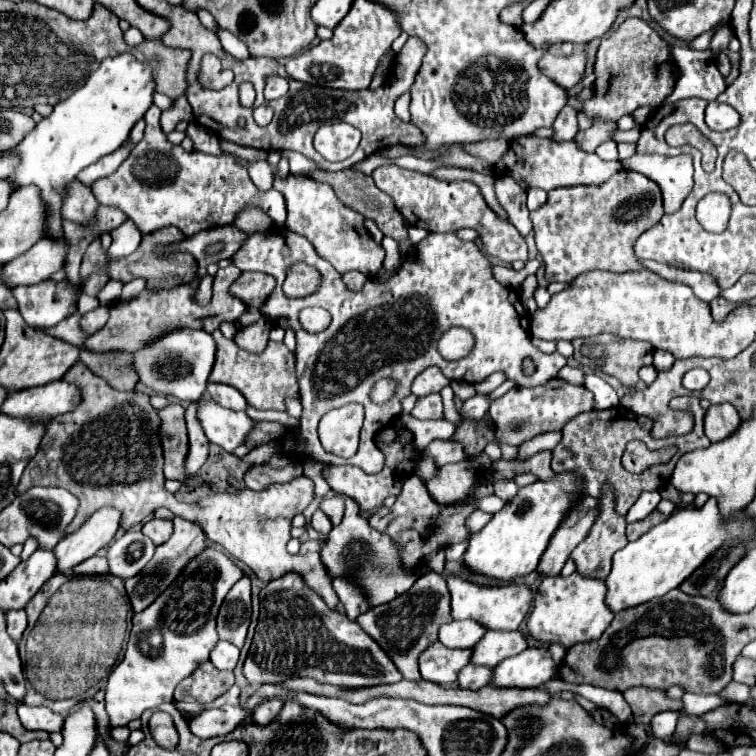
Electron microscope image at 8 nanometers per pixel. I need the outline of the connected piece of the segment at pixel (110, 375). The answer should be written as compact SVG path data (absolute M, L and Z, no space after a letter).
M80 354L80 360L116 390L132 390L138 382L128 362L132 356L122 354Z

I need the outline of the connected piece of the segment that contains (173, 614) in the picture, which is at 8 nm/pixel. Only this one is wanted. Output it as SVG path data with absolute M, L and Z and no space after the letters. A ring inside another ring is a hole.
M208 546L186 564L176 582L172 582L146 610L132 616L132 630L124 660L112 670L106 686L106 712L112 728L126 726L130 720L140 718L140 714L148 708L158 708L164 702L172 702L174 688L210 658L210 652L218 642L218 608L228 590L242 576L244 570L236 566L220 548ZM154 630L158 630L164 638L158 650L152 648L148 640Z

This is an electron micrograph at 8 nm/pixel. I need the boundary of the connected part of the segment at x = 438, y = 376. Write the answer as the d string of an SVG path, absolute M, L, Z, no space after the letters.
M426 368L424 372L420 372L414 382L412 382L412 394L416 396L426 396L432 392L440 392L446 384L450 384L448 378L444 378L444 374L440 372L440 368Z

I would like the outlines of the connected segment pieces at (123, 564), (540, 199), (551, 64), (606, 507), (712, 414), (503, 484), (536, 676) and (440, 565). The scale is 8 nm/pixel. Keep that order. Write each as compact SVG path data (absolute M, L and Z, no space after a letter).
M140 528L126 530L120 538L114 540L106 554L110 572L124 580L140 574L142 568L150 562L154 548L156 546L152 544L152 540L144 536Z
M528 188L528 208L534 210L546 202L546 192L542 188Z
M578 50L572 56L544 52L544 56L538 62L538 68L560 88L570 90L584 76L584 64L586 64L584 50Z
M602 484L600 486L600 496L598 496L598 510L600 516L596 516L588 538L584 538L580 542L580 546L576 546L570 554L570 558L576 564L576 572L586 576L586 578L596 578L596 580L604 580L610 574L610 564L612 564L612 554L620 548L624 548L628 544L624 528L626 528L626 518L622 514L618 514L616 510L616 492L612 488L612 484Z
M730 404L710 406L704 416L706 436L710 438L710 442L722 442L724 438L732 436L740 428L740 424L742 424L740 420L742 418L738 416L736 408L732 408Z
M512 478L510 480L498 480L498 482L494 482L494 494L500 496L502 500L510 502L518 494L518 484Z
M526 648L524 652L492 668L490 686L494 688L538 688L550 680L554 662L546 648Z
M442 548L428 556L427 564L433 571L442 574L445 568L445 561L445 549Z

